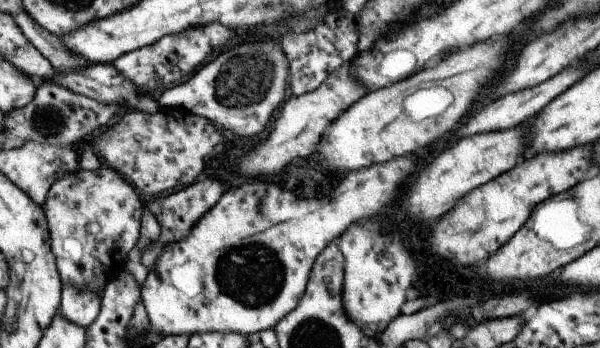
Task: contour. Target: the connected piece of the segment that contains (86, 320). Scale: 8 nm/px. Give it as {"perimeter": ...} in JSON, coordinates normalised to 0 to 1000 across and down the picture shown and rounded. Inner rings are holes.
{"perimeter":[[[103,819],[95,905],[113,928],[143,943],[165,897],[167,836],[127,830],[123,822]]]}

